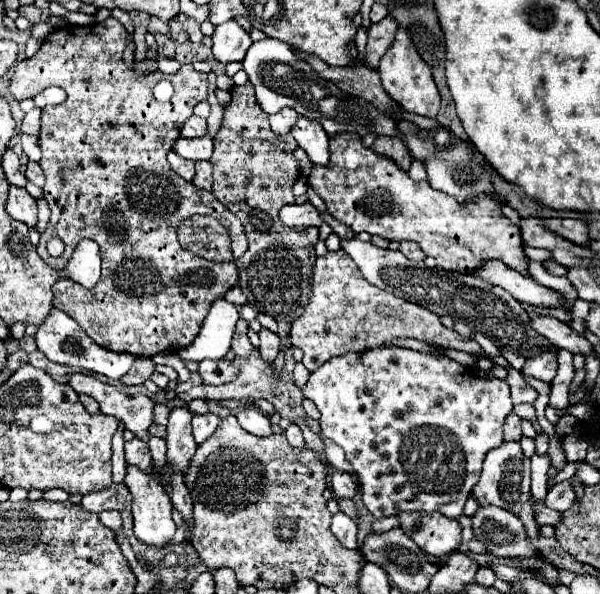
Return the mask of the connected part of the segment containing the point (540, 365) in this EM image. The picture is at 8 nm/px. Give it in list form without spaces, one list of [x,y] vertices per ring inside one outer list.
[[[538,353],[530,359],[526,359],[526,363],[522,367],[522,375],[552,383],[552,379],[556,377],[556,369],[558,369],[556,353]]]

